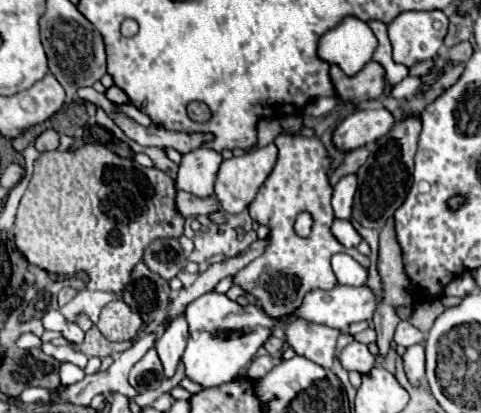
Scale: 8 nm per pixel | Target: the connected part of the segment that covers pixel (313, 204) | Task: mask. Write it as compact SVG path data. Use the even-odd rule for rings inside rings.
M278 136L274 144L278 146L278 162L248 206L250 216L258 224L266 224L270 228L270 244L262 256L252 260L234 276L234 284L252 294L268 316L284 316L292 312L292 308L300 306L300 300L312 288L328 290L336 286L336 276L330 266L332 254L346 252L367 269L370 259L356 248L342 246L330 232L334 220L330 206L332 186L328 184L330 158L322 142L306 136ZM302 212L312 216L312 230L306 238L298 236L294 230L296 216Z

